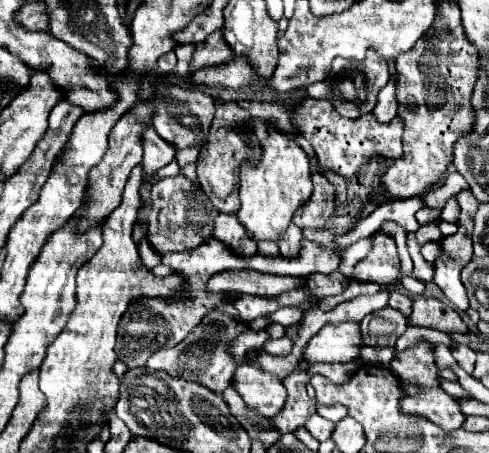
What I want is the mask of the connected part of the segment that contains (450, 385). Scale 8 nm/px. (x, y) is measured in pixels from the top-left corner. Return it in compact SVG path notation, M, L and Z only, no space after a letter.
M439 380L439 382L441 382L441 388L443 388L447 394L451 394L451 396L455 396L455 398L471 398L471 396L461 388L459 382L447 382L447 380Z

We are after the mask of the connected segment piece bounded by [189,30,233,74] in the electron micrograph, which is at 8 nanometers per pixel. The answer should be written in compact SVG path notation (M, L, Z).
M215 30L209 34L209 38L201 44L201 50L193 54L193 66L189 66L189 74L195 70L201 70L205 66L219 66L233 60L233 52L229 50L229 44L223 40L221 30Z

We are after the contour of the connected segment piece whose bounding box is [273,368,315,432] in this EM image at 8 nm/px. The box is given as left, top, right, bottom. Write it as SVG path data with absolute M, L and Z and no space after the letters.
M295 370L287 376L283 382L287 388L287 404L281 414L273 418L275 426L281 432L293 432L299 426L305 424L305 418L309 418L315 412L315 402L309 397L306 386L309 382L309 374L303 370Z

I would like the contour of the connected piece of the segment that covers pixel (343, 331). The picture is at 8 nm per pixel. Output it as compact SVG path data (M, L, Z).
M339 322L325 324L319 334L315 334L305 350L303 360L315 362L351 362L359 358L363 346L359 322Z

